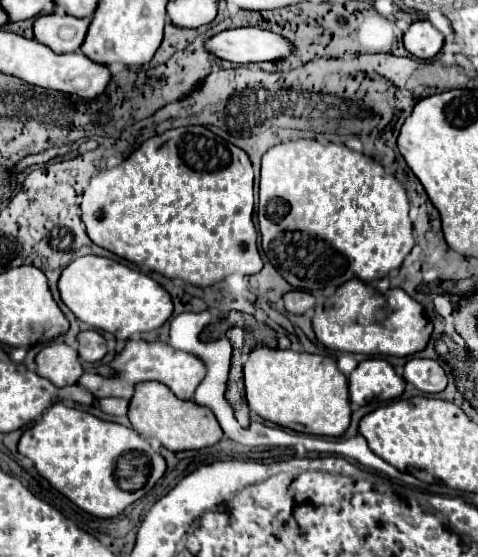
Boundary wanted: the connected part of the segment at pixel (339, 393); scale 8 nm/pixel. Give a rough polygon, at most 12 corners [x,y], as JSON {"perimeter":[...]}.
{"perimeter":[[258,347],[244,363],[250,409],[340,437],[348,379],[330,357]]}

